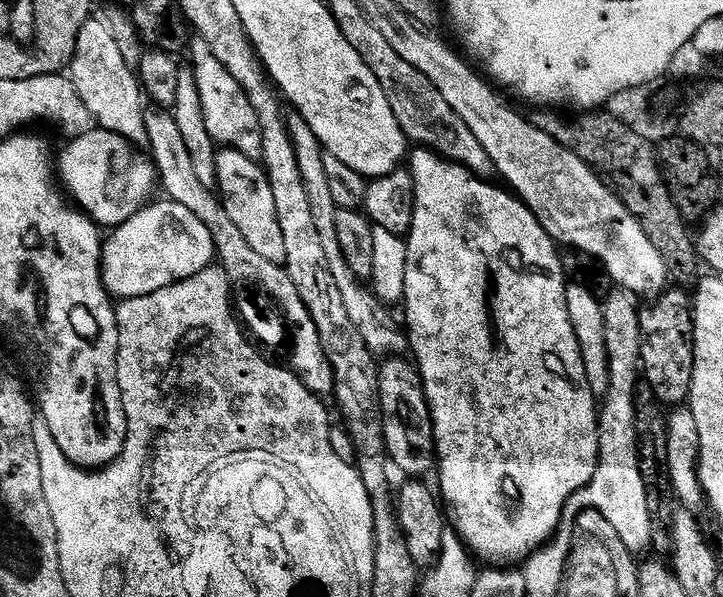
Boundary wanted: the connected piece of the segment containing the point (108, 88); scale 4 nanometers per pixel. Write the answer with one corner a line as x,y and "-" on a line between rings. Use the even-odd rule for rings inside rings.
90,18
82,30
78,30
74,54
66,72
74,90
78,90
78,98
86,102
86,108
99,127
126,138
133,146
143,145
147,141
144,125
146,100
142,95
142,87
133,65
122,58
122,50
118,50
118,44
114,42
114,34
107,19

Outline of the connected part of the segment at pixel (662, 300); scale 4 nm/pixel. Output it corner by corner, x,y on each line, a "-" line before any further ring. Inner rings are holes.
668,286
655,298
649,300
652,301
640,308
640,363
638,368
642,373
643,383
656,395
661,405
680,406
688,399
694,366
690,296
683,287

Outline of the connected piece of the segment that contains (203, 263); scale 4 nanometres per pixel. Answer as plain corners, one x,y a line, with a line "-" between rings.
167,198
159,199
145,203
144,207
130,214
130,218
115,225
109,231
112,232
109,236
107,233
100,249
100,277
104,279
104,286
109,293
117,294
116,292
123,290
124,280
120,277
123,272
128,272
129,276
127,295
141,296
147,292
165,288
168,284
176,284
180,280
190,278
213,263
216,247
210,238
210,230
206,230
206,226
202,226
202,222
198,222
198,218
195,214
190,214
186,206

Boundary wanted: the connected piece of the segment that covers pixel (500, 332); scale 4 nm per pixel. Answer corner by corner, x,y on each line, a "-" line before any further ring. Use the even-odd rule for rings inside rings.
425,146
411,149
406,167
412,174
412,221
406,233
402,324
406,329
410,356
420,374
420,383
424,386
424,396
428,399
428,409
432,415
432,440
436,443
434,472
440,475
438,496
446,509
451,527
477,561
484,560
480,562
492,566
512,566
523,561
524,557
529,556
557,531
556,523
564,512
568,496
588,484
600,456
596,429
598,400
588,389
586,374
582,370
582,354
578,350
578,338
574,338
574,326
570,326
570,314
566,314
566,273
560,264
557,245
548,237
546,230
542,230
538,218
534,218
534,214
515,192
499,183
491,184
491,179
477,176
466,166
447,160
439,152

